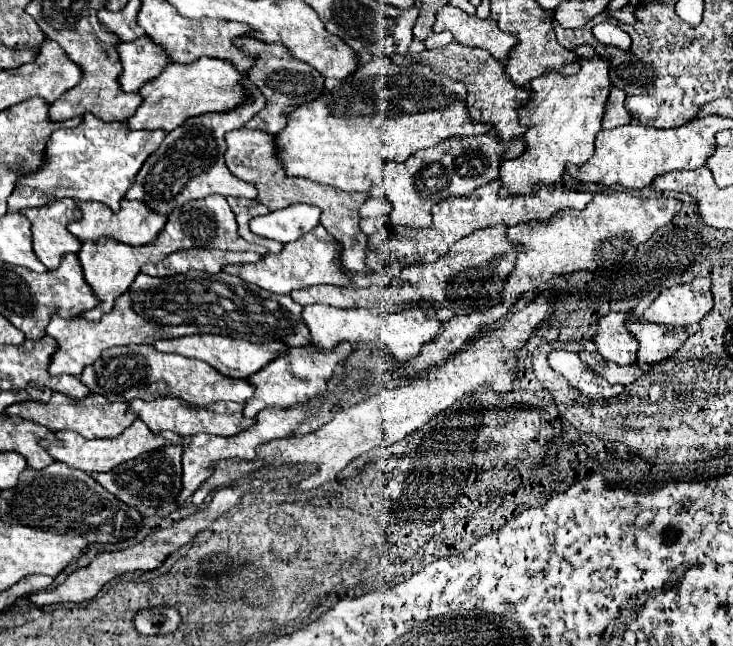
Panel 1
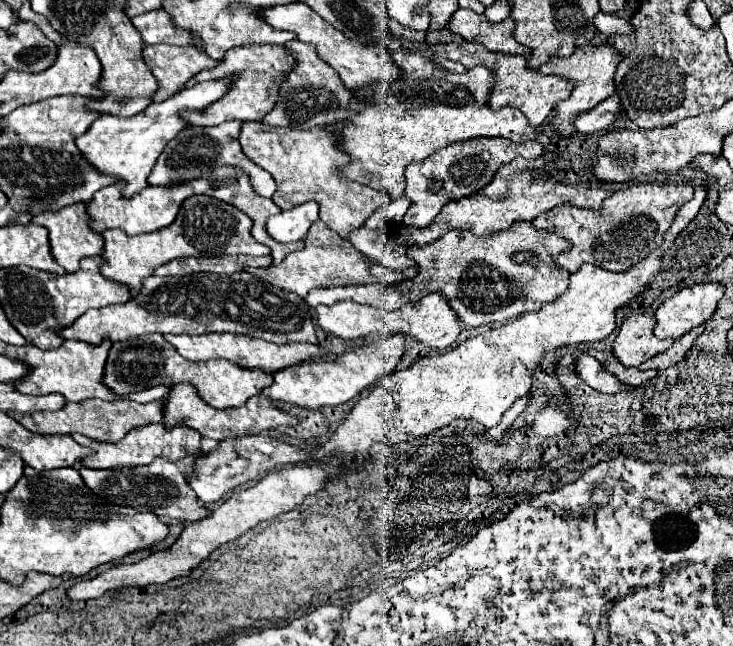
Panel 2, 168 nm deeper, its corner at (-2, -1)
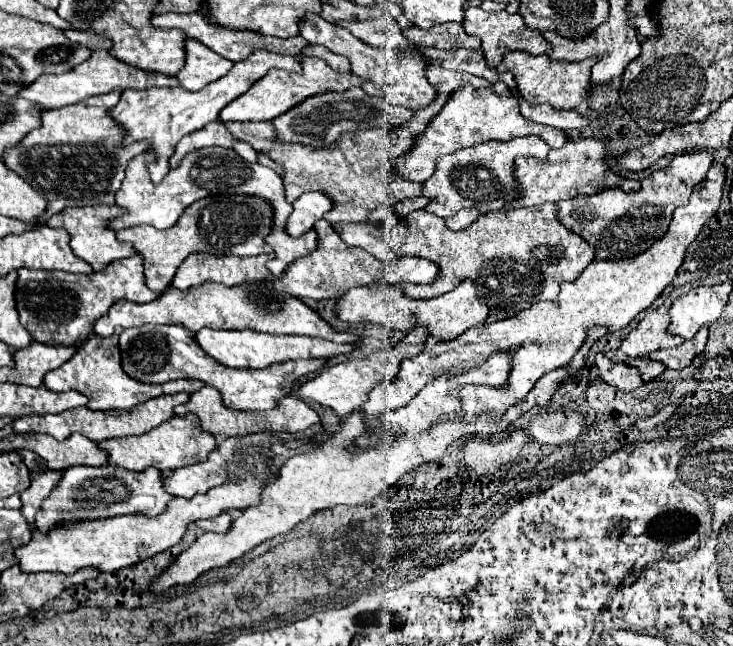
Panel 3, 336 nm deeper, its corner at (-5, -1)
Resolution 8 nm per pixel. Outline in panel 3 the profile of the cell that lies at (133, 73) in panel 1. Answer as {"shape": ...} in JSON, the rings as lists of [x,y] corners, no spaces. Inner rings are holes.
{"shape":[[[186,41],[186,65],[178,73],[178,81],[188,91],[198,91],[204,85],[224,77],[232,69],[232,61],[204,49],[200,41]]]}

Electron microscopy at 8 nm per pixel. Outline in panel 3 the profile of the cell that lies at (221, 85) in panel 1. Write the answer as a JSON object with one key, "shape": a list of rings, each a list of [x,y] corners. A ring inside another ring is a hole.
{"shape":[[[300,55],[300,59],[302,59],[300,73],[288,73],[288,71],[280,71],[280,69],[268,71],[244,95],[240,95],[236,101],[232,101],[220,113],[220,121],[272,121],[272,119],[280,117],[282,113],[286,113],[288,109],[292,109],[292,105],[298,105],[300,101],[304,101],[308,97],[328,93],[328,91],[344,91],[344,89],[362,85],[360,77],[356,77],[352,73],[350,75],[338,73],[332,67],[324,65],[322,59],[304,57],[304,55]]]}

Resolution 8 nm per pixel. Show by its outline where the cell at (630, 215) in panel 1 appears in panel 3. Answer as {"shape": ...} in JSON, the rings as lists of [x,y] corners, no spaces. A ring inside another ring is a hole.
{"shape":[[[706,149],[676,155],[674,161],[664,169],[654,171],[650,177],[642,179],[642,187],[638,191],[626,193],[620,187],[610,187],[596,195],[580,195],[568,201],[560,201],[558,219],[570,231],[584,237],[596,249],[598,259],[632,257],[634,253],[642,253],[666,233],[672,221],[672,211],[678,205],[688,203],[694,187],[706,177],[710,165],[712,155]]]}

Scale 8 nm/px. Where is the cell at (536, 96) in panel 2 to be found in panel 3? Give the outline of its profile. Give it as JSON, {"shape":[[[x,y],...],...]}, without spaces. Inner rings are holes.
{"shape":[[[510,53],[504,55],[502,63],[496,67],[498,71],[512,71],[518,91],[522,93],[522,97],[530,103],[550,103],[556,109],[576,109],[584,99],[588,99],[590,95],[590,69],[596,63],[596,59],[588,57],[584,61],[576,61],[576,63],[568,63],[568,61],[552,61],[548,59],[548,55],[526,55],[526,53]]]}

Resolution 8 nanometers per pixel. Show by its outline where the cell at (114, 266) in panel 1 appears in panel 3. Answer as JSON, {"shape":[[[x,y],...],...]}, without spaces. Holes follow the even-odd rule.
{"shape":[[[220,195],[206,197],[192,203],[176,221],[174,227],[158,231],[154,227],[132,227],[116,231],[120,241],[128,241],[144,257],[146,285],[152,291],[164,291],[172,285],[172,277],[180,263],[192,251],[206,251],[212,255],[260,255],[272,253],[264,237],[272,231],[272,207],[262,197]]]}

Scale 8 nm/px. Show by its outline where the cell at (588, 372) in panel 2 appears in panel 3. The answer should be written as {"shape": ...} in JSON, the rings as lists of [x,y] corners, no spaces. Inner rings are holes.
{"shape":[[[604,353],[596,355],[596,367],[598,367],[598,375],[614,385],[620,391],[634,391],[636,387],[640,387],[644,381],[638,373],[636,367],[624,365],[624,363],[616,363],[612,359],[608,359]]]}

